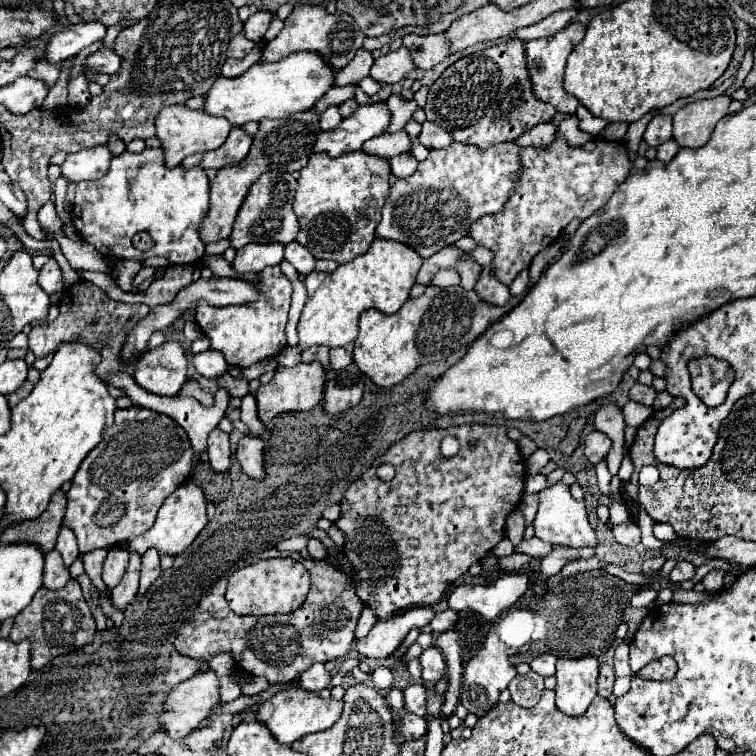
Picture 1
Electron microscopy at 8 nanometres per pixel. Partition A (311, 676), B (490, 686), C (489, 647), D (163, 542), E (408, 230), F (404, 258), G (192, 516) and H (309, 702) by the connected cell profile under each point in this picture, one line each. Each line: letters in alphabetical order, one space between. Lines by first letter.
A
B C
D G
E
F
H

